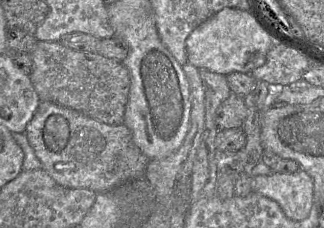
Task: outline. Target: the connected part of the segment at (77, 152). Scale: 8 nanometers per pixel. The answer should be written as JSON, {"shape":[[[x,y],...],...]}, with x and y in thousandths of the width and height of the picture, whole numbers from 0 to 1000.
{"shape":[[[127,443],[77,592],[133,741],[188,816],[315,846],[448,781],[460,697],[420,640],[383,539],[336,548],[228,478]]]}

